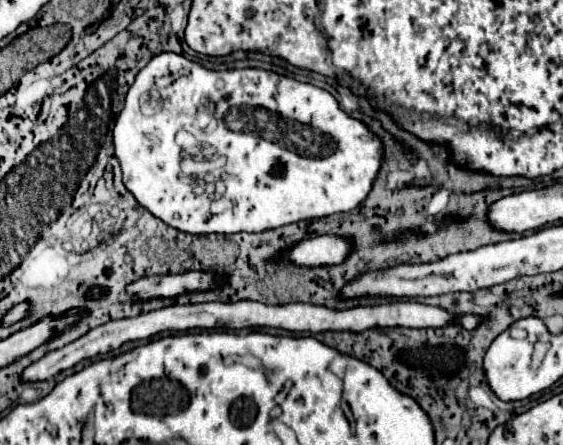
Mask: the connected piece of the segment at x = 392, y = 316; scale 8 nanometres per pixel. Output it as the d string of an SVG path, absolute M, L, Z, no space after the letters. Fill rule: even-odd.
M214 301L214 303L200 303L200 305L170 305L170 307L164 307L158 311L150 311L146 315L104 323L104 325L88 331L78 341L74 341L58 351L46 353L40 361L32 363L24 371L22 377L24 377L24 381L46 381L46 379L52 379L56 373L70 369L84 359L92 359L100 353L108 353L112 349L118 349L120 345L124 345L128 341L146 339L146 337L152 337L152 335L162 333L162 331L244 329L244 327L274 327L274 329L278 329L280 327L286 331L308 331L308 333L322 333L322 331L360 333L360 331L372 329L372 327L416 327L416 329L418 327L444 327L452 321L460 323L464 329L474 329L474 327L478 327L480 317L476 317L476 315L454 317L452 313L448 313L440 307L432 307L432 305L424 305L424 303L416 303L416 301L392 301L392 303L378 305L378 307L354 307L354 309L346 309L346 311L332 311L328 307L316 307L310 303L290 303L290 305L272 307L272 305L264 305L264 303L256 303L256 301L236 301L236 303Z

